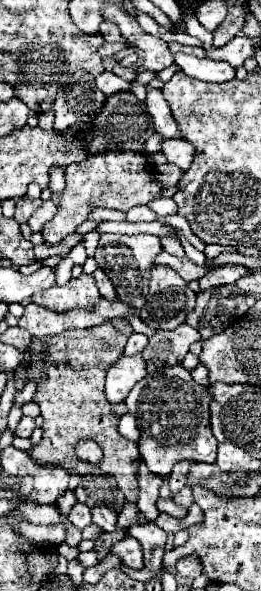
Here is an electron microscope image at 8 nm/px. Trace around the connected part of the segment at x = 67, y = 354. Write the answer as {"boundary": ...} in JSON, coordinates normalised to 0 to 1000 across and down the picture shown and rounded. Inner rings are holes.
{"boundary":[[[425,540],[349,557],[272,557],[203,570],[134,570],[111,584],[111,635],[172,635],[126,668],[126,679],[157,689],[157,706],[172,709],[165,746],[149,756],[126,756],[142,783],[203,783],[280,797],[280,760],[295,746],[356,743],[395,760],[395,777],[372,790],[448,810],[487,848],[525,848],[525,794],[540,787],[533,760],[456,733],[456,702],[433,699],[395,662],[402,631],[471,601],[502,563],[510,557],[487,540]]]}

